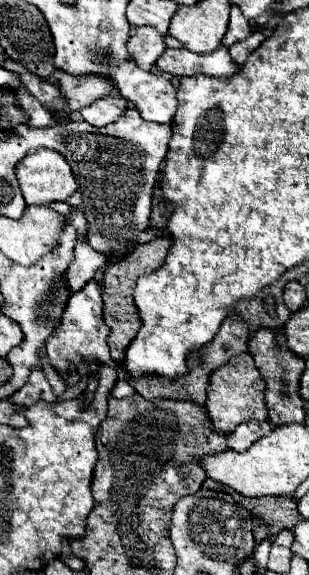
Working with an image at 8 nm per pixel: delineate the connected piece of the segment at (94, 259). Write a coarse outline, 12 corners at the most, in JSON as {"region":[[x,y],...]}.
{"region":[[88,233],[74,245],[64,273],[72,293],[106,267],[106,255],[88,245]]}

